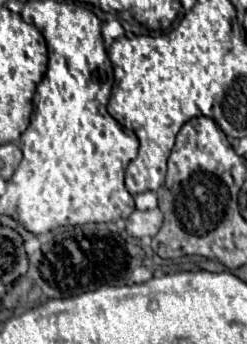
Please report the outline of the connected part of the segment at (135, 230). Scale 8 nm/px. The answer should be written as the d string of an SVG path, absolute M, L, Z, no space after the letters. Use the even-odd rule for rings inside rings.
M159 208L155 210L135 210L129 218L127 218L127 232L135 238L143 238L143 236L155 236L159 232L163 224L163 212Z

